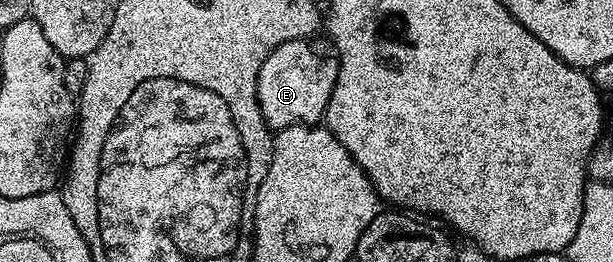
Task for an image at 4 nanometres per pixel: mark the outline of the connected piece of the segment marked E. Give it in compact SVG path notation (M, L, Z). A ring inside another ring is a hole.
M287 40L272 48L268 60L260 64L256 96L270 131L277 132L289 126L317 126L325 119L338 75L338 55L325 41L318 41Z

